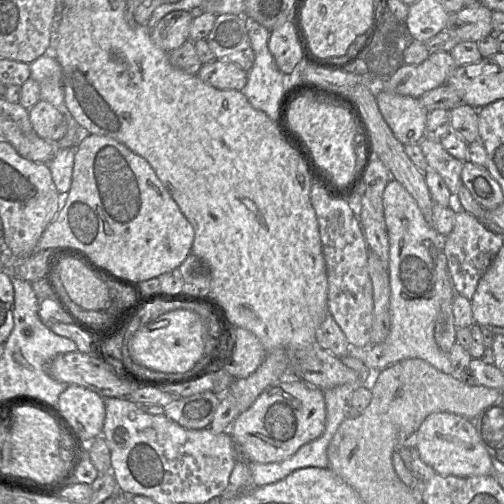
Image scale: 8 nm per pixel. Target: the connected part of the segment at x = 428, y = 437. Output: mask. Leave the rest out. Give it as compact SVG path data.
M434 412L428 415L413 438L413 445L424 463L443 476L492 475L492 457L479 438L469 419L451 413Z

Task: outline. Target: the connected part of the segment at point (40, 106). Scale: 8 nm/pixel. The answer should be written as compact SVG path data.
M39 100L28 114L33 131L44 140L57 143L67 132L63 115L47 101Z

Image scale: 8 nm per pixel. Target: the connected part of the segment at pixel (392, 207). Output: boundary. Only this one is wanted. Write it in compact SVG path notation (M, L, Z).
M390 180L383 193L384 219L389 238L388 274L390 284L390 332L379 344L371 344L362 353L362 361L371 372L408 358L420 358L439 371L452 374L449 354L438 347L434 327L441 303L453 300L455 291L444 253L444 237L428 225L415 199L397 180Z

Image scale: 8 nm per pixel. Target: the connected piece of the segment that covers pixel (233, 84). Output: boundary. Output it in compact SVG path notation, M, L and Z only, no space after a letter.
M218 60L203 64L196 74L202 81L220 90L239 90L245 87L248 72L229 60Z

